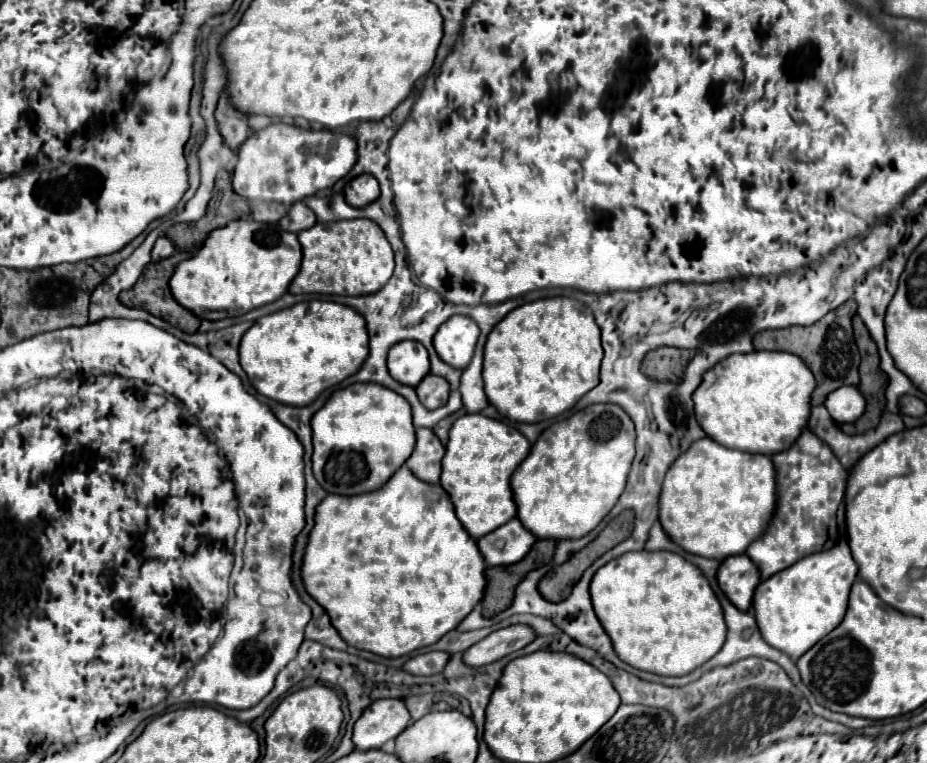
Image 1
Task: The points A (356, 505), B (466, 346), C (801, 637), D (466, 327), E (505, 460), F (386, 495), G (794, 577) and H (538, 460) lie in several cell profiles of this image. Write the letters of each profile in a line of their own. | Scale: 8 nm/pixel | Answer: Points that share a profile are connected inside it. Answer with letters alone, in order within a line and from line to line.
A F
B D
C G
E
H

